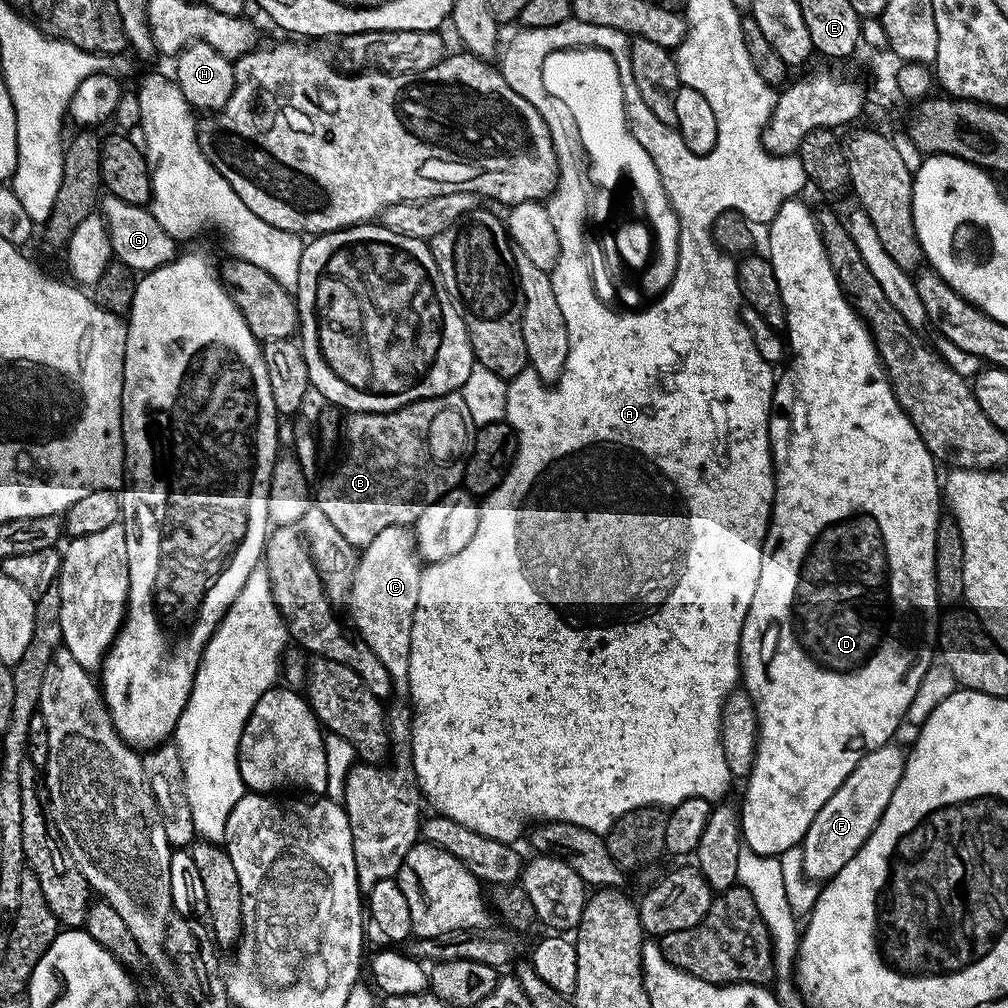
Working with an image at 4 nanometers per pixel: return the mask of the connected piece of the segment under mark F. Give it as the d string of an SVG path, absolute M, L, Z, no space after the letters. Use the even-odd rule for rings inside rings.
M885 746L866 754L842 782L839 790L818 810L810 830L804 835L804 874L813 882L827 882L858 854L882 818L894 790L904 773L905 753L896 746Z

